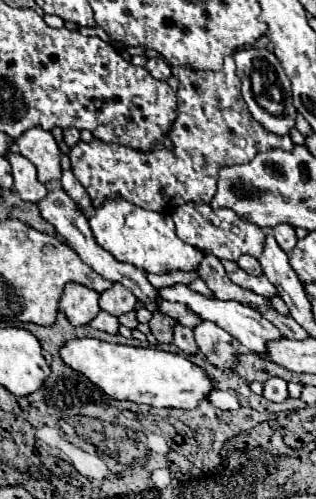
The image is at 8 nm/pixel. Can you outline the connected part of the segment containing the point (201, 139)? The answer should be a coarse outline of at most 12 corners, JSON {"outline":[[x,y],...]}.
{"outline":[[173,66],[177,118],[141,152],[93,138],[69,150],[95,208],[123,198],[171,214],[209,202],[219,168],[271,148],[217,72]]}

